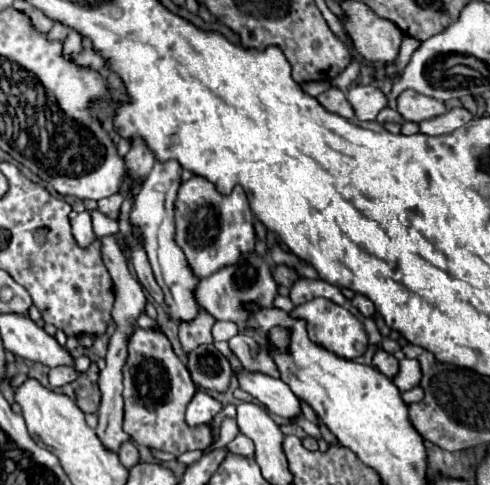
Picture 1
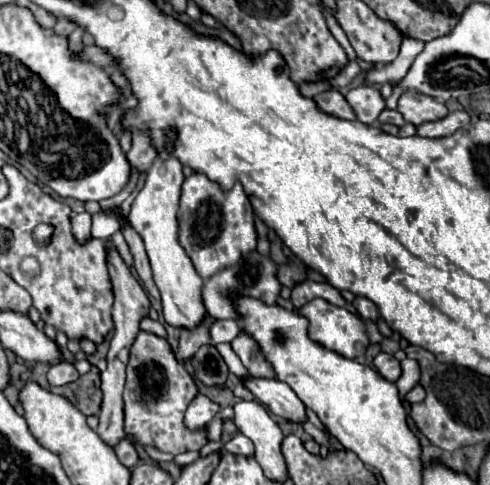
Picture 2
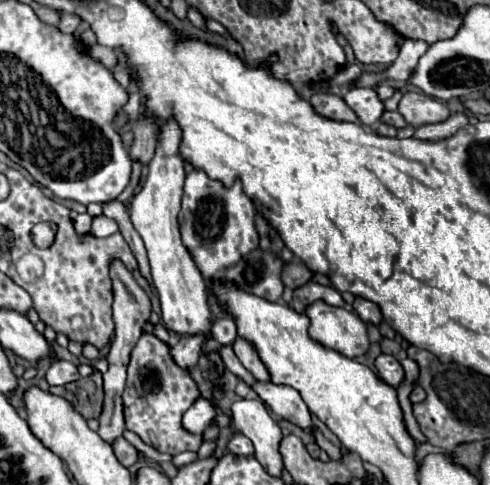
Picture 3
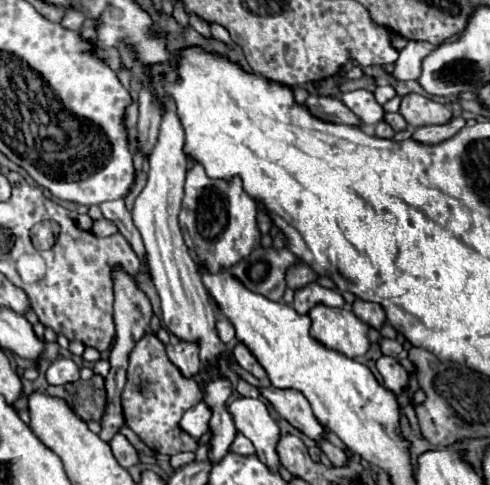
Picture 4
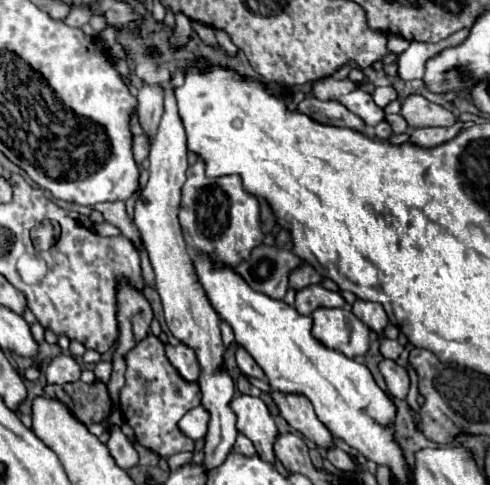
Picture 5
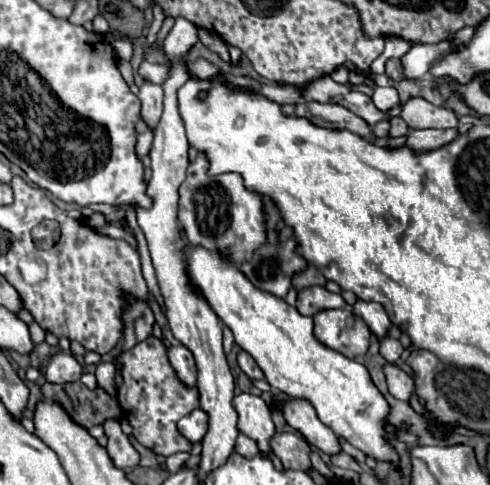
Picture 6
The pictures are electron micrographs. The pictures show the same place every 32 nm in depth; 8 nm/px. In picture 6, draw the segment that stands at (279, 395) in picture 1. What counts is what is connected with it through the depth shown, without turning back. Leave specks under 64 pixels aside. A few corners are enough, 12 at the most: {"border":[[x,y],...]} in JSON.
{"border":[[304,398],[280,404],[286,422],[324,454],[340,450]]}

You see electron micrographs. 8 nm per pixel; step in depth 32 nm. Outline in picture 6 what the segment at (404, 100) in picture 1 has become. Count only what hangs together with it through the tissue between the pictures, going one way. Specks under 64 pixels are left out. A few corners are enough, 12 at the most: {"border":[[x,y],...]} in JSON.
{"border":[[424,98],[402,104],[402,118],[416,128],[454,128],[452,110]]}

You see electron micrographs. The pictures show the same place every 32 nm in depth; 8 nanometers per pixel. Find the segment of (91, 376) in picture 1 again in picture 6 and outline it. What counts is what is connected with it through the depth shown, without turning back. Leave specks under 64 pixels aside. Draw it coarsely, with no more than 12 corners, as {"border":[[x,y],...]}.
{"border":[[82,382],[42,386],[84,428],[120,416],[102,386]]}

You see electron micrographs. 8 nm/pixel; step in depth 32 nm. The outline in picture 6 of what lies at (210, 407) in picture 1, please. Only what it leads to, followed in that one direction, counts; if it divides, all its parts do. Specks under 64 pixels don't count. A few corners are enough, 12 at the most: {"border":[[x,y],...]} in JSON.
{"border":[[192,410],[178,422],[178,430],[200,442],[208,428],[208,414]]}

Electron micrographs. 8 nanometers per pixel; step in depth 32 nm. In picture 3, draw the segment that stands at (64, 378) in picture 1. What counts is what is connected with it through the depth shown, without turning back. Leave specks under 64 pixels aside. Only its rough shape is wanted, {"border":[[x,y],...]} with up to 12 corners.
{"border":[[66,360],[52,362],[46,372],[50,386],[78,380],[78,368]]}

